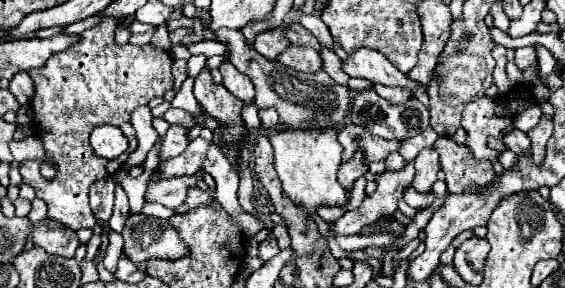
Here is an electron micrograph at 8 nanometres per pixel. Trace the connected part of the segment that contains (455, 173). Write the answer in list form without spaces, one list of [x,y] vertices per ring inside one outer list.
[[[439,137],[433,149],[441,157],[441,169],[447,175],[445,181],[449,193],[461,193],[469,185],[483,189],[497,179],[497,173],[487,159],[475,159],[465,145],[455,143],[451,137]]]

